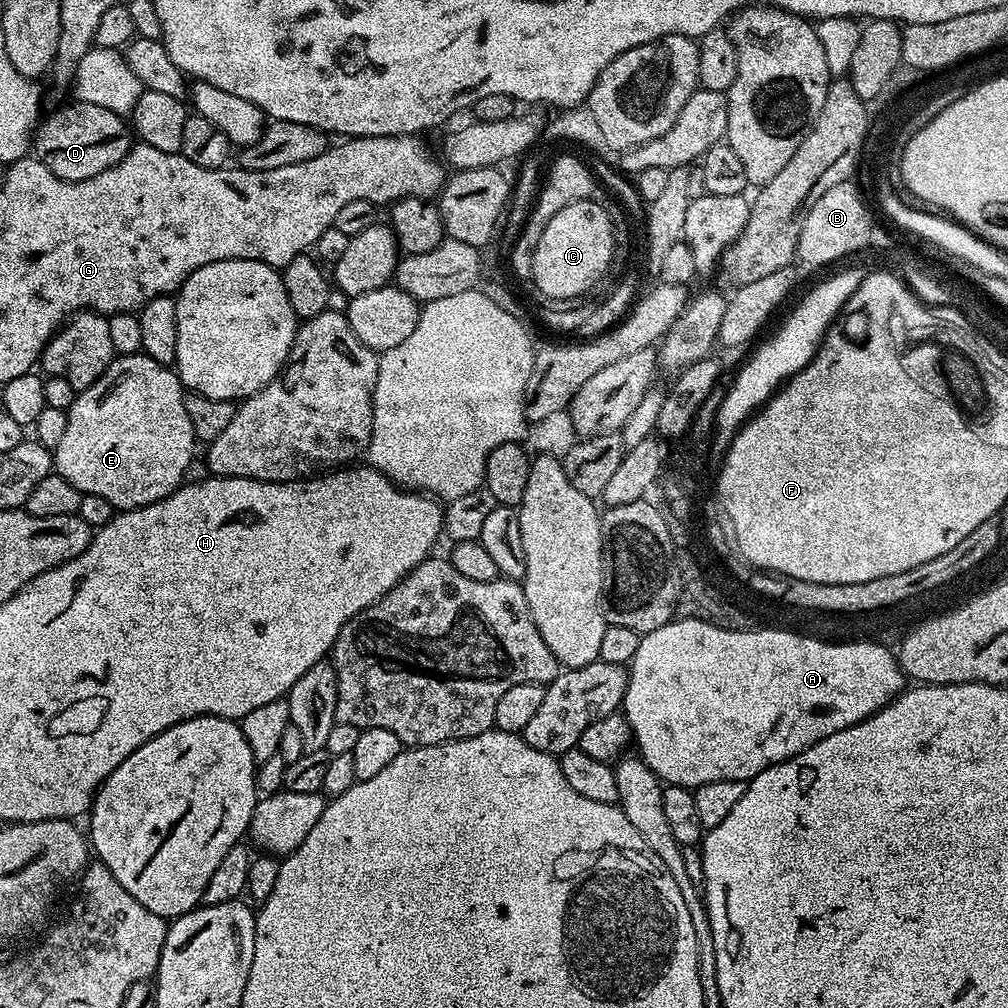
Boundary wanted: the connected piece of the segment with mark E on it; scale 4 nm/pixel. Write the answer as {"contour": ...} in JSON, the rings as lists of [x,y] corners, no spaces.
{"contour":[[[143,354],[116,356],[111,366],[89,388],[81,388],[77,391],[76,400],[69,406],[66,430],[62,433],[62,442],[58,442],[58,446],[54,450],[55,475],[66,478],[66,482],[70,482],[70,486],[74,486],[85,496],[106,498],[106,502],[110,502],[113,509],[116,510],[141,508],[142,506],[150,506],[159,500],[165,500],[171,492],[175,492],[184,483],[186,470],[190,466],[192,459],[197,455],[196,447],[198,447],[198,441],[194,430],[190,426],[190,414],[186,414],[185,395],[186,389],[184,385],[180,383],[179,376],[169,365],[154,362],[154,358]]]}

